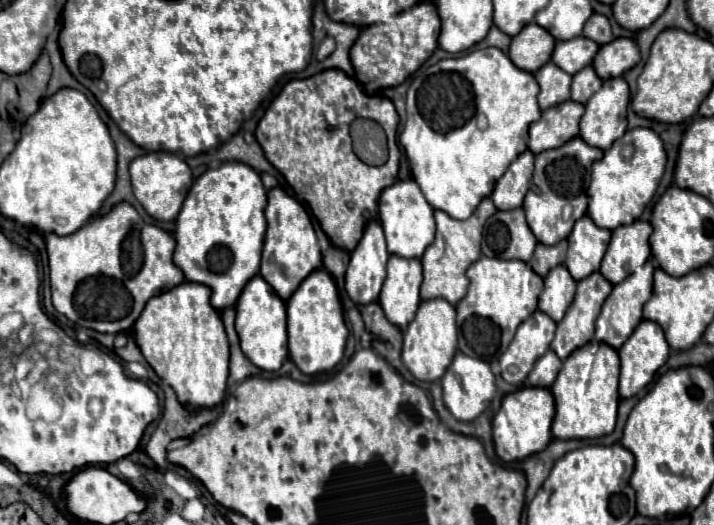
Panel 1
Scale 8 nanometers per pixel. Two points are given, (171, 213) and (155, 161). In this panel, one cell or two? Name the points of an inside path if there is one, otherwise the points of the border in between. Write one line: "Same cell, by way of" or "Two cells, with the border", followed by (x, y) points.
Same cell, by way of (166, 189)

